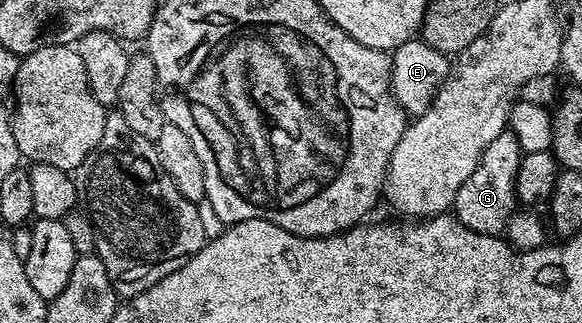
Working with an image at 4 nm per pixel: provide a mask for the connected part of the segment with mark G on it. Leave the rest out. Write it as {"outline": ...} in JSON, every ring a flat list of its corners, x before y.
{"outline":[[510,132,499,134,497,140,493,140,493,144,485,148,477,168,473,168,473,176,469,176,465,184,461,184,455,197,453,213,461,224,465,224,465,228,478,234,499,236,504,233,507,222,517,210,515,181,523,155,517,136]]}

